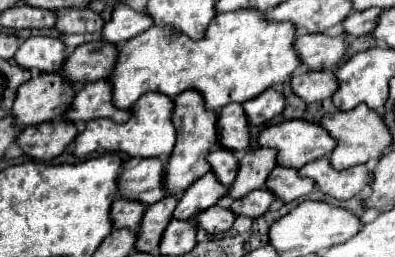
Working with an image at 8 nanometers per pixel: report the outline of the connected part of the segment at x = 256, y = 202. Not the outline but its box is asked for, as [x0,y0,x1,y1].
[231,188,277,218]

